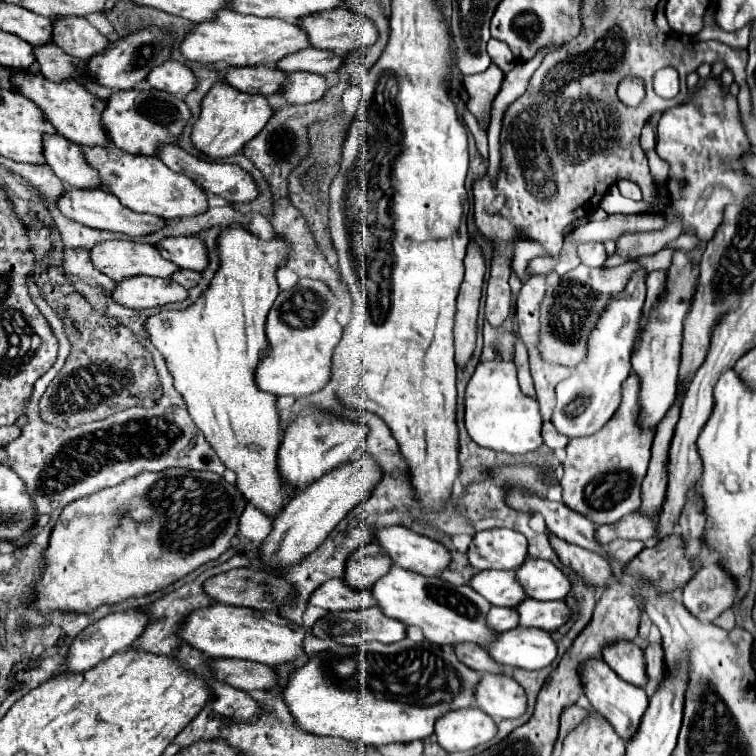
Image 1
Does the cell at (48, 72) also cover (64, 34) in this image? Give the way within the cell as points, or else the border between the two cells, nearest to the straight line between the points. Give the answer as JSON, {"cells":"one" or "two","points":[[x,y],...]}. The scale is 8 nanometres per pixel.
{"cells":"two","points":[[52,41],[63,52],[85,61]]}

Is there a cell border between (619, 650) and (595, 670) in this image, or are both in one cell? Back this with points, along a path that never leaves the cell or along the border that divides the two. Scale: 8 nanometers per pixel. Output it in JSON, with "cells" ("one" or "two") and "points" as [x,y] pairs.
{"cells":"two","points":[[602,659],[604,663],[607,663],[617,673],[619,678],[626,680],[629,684],[644,687]]}

